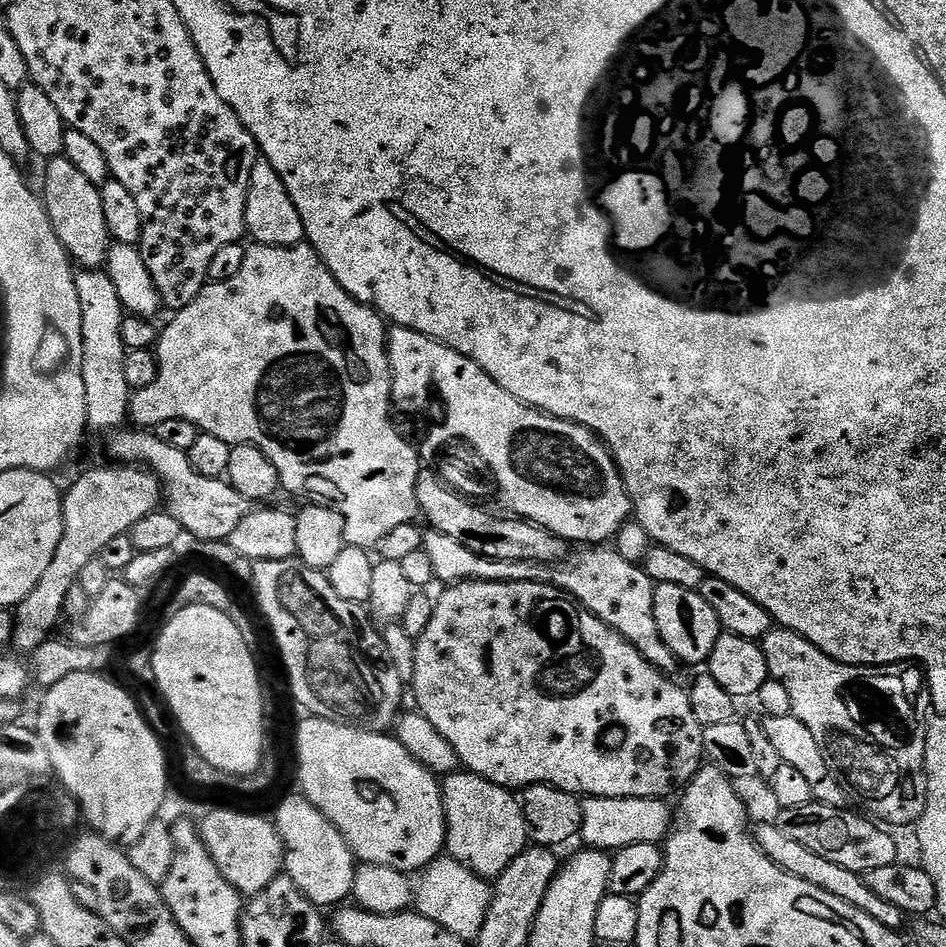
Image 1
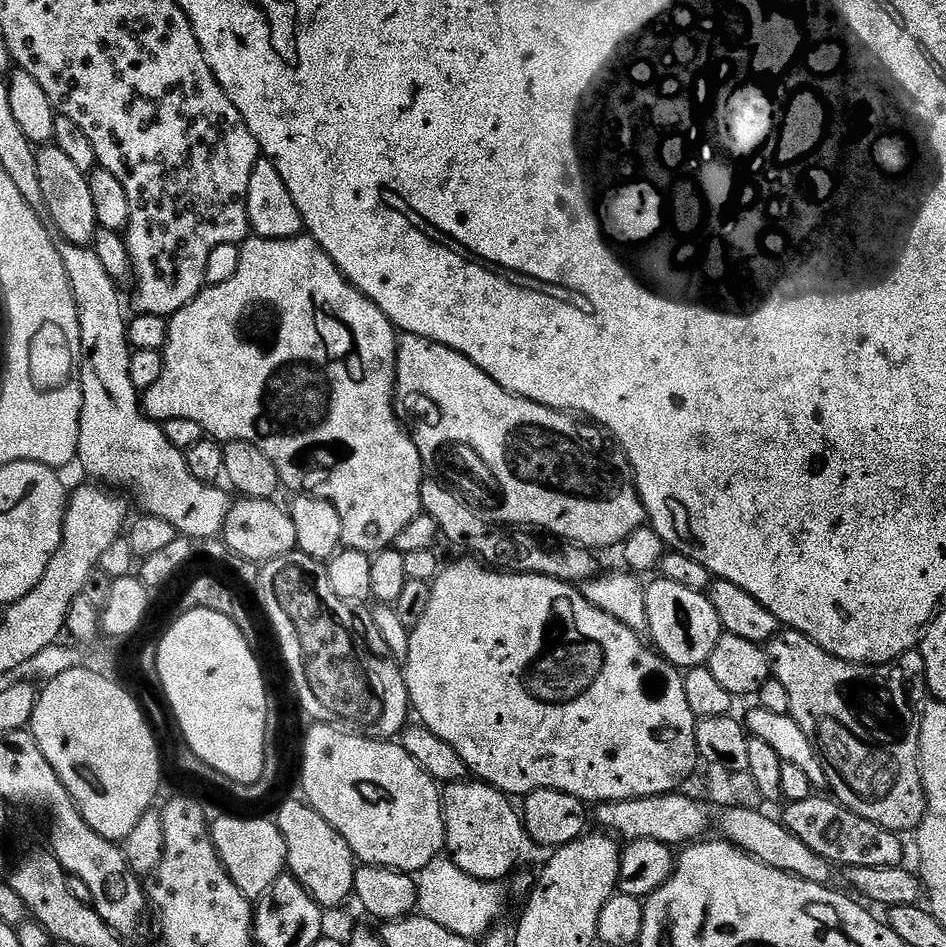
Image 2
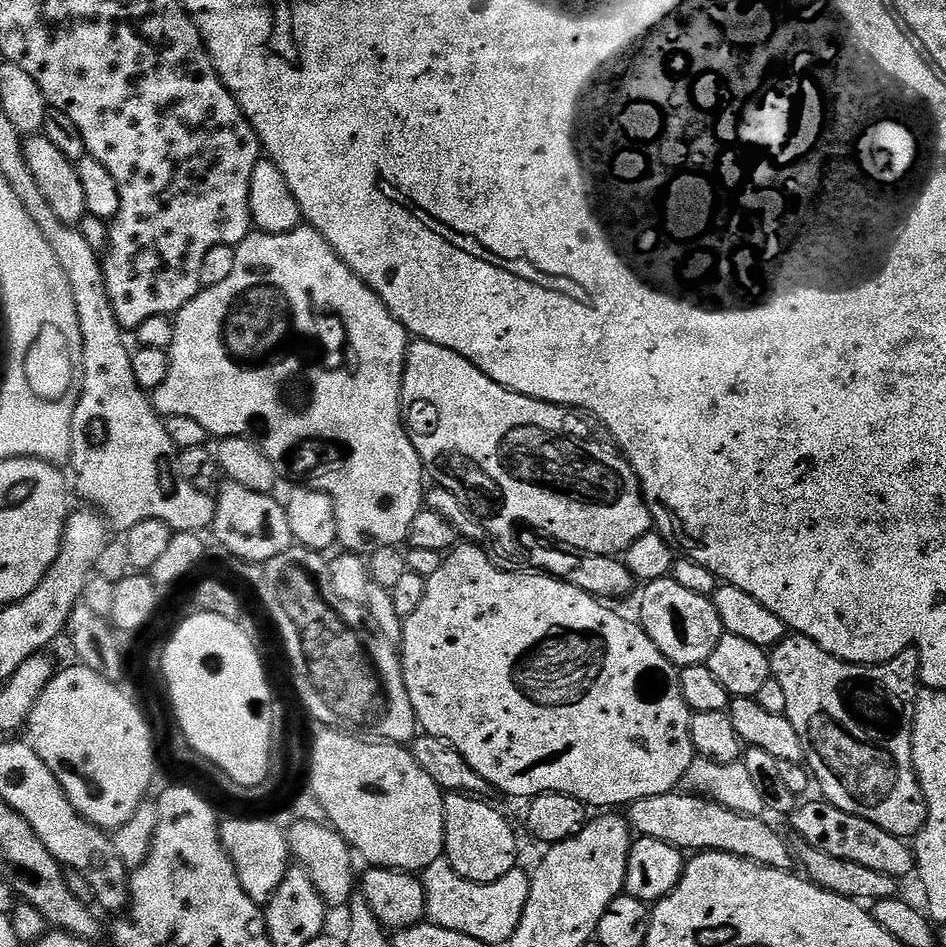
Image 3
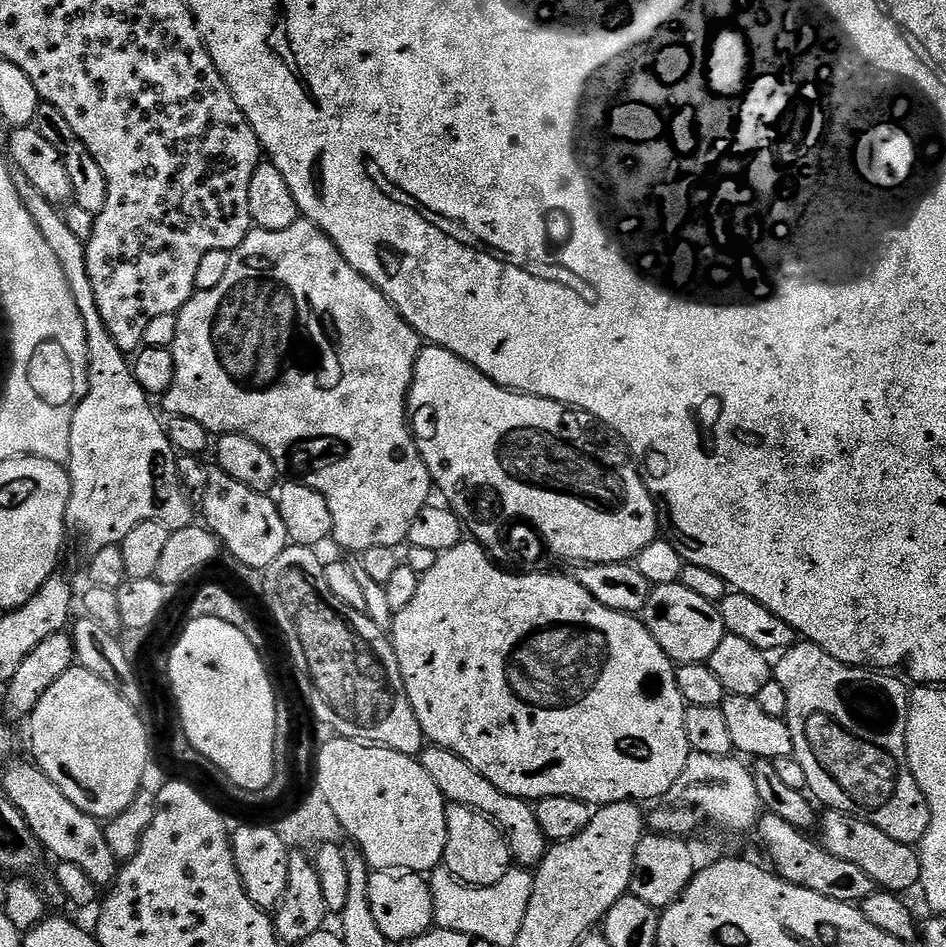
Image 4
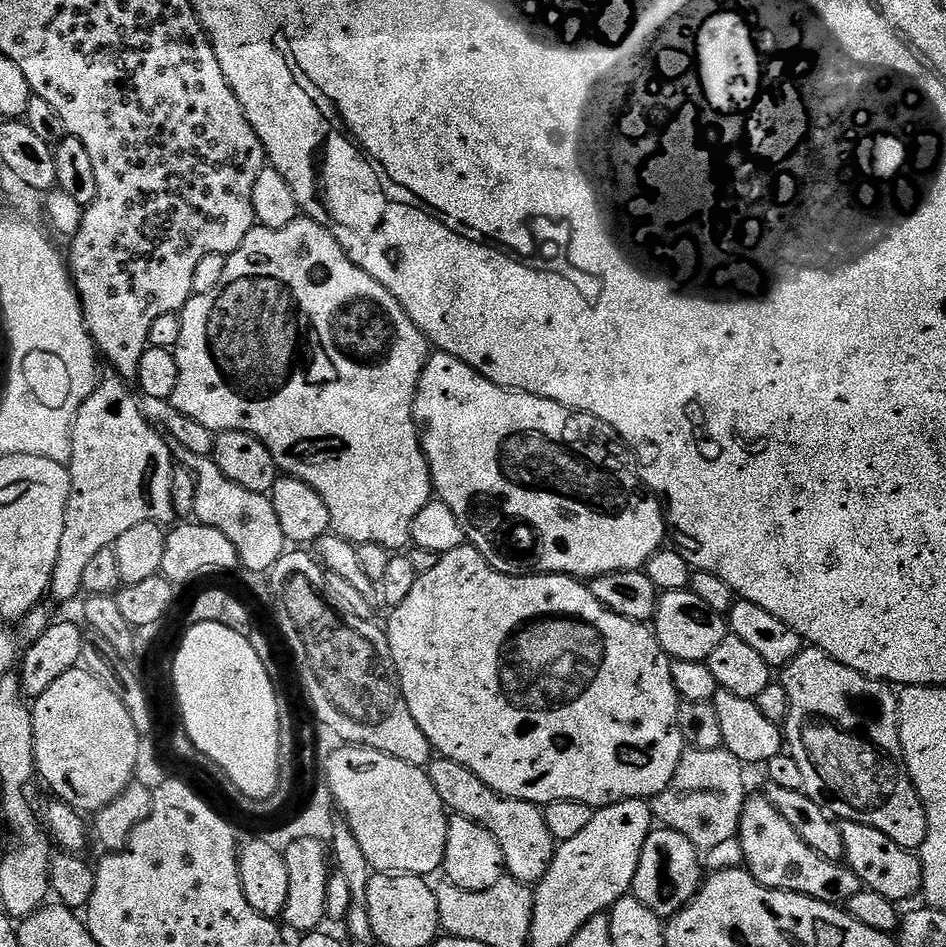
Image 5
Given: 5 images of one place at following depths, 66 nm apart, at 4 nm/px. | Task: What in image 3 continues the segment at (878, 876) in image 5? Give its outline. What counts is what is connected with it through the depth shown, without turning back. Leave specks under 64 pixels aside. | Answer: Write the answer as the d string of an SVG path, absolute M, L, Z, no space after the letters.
M823 798L815 799L809 804L801 803L790 816L792 828L801 836L799 839L803 843L822 854L842 858L846 862L858 862L858 866L893 876L897 882L916 872L916 853L907 839L882 830L882 826L874 826L874 822L866 822L866 818L858 818L858 814L846 814L846 810L838 810Z

